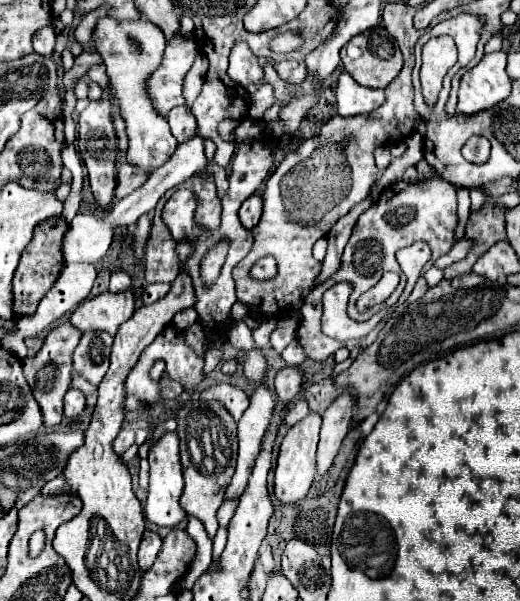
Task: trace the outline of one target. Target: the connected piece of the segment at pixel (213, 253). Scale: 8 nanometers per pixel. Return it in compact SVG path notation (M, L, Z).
M222 238L218 244L208 248L208 252L204 254L204 258L200 262L200 276L202 276L204 284L206 284L206 288L212 285L219 276L228 248L230 248L228 240Z

